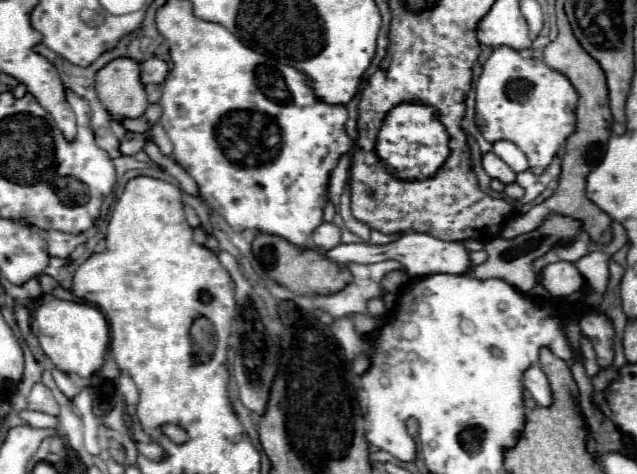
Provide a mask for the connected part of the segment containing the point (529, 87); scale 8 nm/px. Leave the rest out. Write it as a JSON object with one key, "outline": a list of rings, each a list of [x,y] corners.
{"outline":[[[496,47],[488,61],[482,65],[482,75],[476,83],[476,123],[484,139],[490,143],[506,139],[518,145],[520,151],[528,157],[530,171],[534,175],[544,173],[544,169],[550,165],[550,161],[566,143],[566,139],[574,133],[576,103],[578,95],[570,81],[562,73],[552,71],[544,65],[543,53],[540,50],[534,56],[532,49],[514,51],[510,47]]]}

